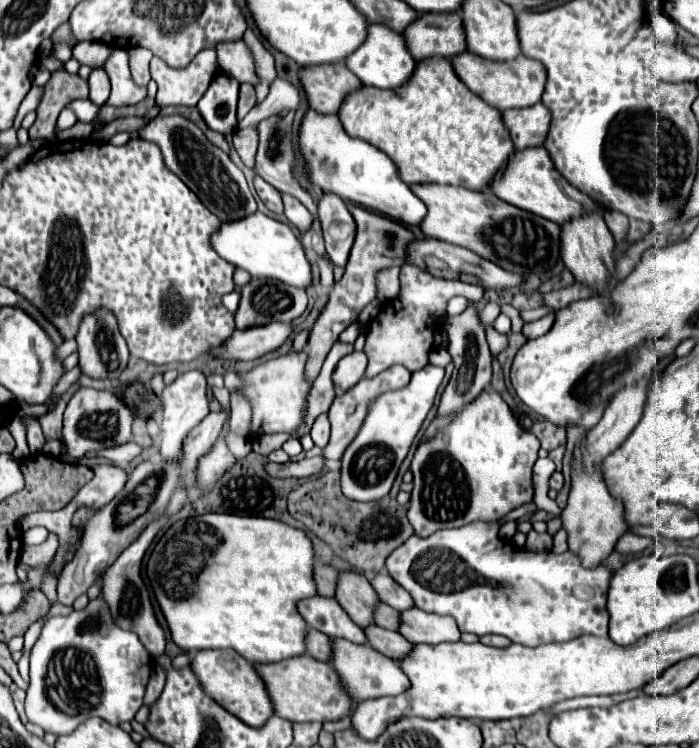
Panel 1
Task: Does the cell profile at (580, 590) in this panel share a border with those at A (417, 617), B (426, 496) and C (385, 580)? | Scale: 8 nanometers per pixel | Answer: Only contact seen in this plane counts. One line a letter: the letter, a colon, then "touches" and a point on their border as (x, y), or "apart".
A: touches (440, 615)
B: touches (472, 522)
C: touches (401, 586)

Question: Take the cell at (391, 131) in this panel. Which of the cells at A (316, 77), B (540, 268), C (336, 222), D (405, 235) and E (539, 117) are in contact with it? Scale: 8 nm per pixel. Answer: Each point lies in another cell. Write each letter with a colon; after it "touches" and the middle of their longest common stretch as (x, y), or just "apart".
A: touches (348, 97)
B: touches (450, 186)
C: apart
D: apart
E: touches (509, 131)

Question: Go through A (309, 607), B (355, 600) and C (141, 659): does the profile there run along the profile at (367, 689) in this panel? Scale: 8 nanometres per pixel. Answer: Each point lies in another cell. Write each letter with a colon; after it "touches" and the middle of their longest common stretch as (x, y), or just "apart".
A: touches (351, 641)
B: apart
C: apart

